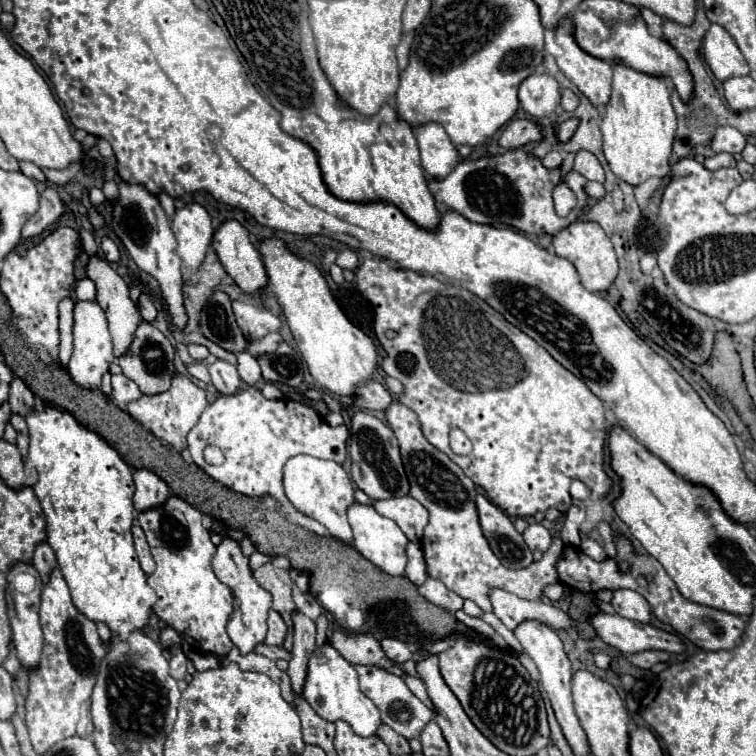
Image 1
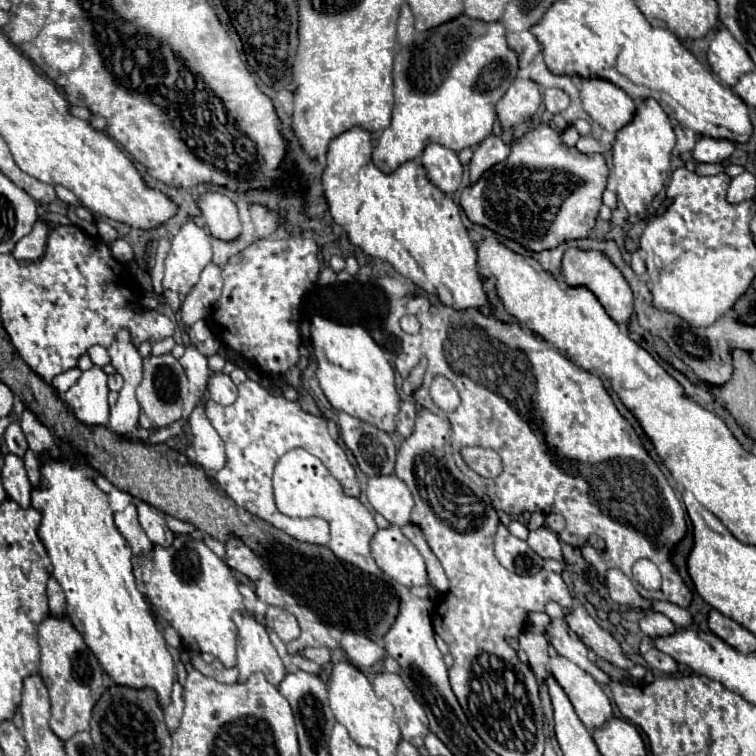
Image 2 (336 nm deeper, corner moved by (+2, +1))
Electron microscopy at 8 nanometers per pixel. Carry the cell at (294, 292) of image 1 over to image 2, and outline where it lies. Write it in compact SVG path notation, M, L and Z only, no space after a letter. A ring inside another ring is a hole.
M321 316L311 320L311 342L317 360L317 380L323 394L335 410L347 412L363 422L375 424L385 432L395 430L393 416L399 408L399 394L395 388L395 370L387 354L361 326L345 326Z

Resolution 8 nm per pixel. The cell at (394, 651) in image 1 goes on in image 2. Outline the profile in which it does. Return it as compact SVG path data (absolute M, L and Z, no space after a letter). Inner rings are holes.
M345 632L341 638L341 648L347 652L351 664L355 668L367 668L385 658L385 648L367 636L355 634L355 632Z

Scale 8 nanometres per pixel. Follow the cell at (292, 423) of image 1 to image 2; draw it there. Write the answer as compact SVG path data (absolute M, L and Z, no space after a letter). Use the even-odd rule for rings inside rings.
M245 380L239 384L239 398L231 406L221 406L213 400L207 400L207 418L217 430L217 434L225 442L227 464L213 478L215 482L235 500L235 504L243 506L251 514L261 520L273 524L285 534L309 542L309 544L327 544L329 542L329 526L321 518L289 518L283 516L273 502L271 476L275 462L293 448L305 448L313 456L317 456L329 472L339 480L345 494L359 496L359 482L351 462L347 460L345 450L331 438L327 430L327 420L323 416L313 416L303 412L299 402L291 402L285 396L277 396L255 380Z

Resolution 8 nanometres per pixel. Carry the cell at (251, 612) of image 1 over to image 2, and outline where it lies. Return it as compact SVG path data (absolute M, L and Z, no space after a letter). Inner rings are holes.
M247 610L237 612L233 622L239 628L237 636L237 668L239 682L245 682L249 674L263 672L265 678L277 686L285 678L285 666L273 648L265 624Z

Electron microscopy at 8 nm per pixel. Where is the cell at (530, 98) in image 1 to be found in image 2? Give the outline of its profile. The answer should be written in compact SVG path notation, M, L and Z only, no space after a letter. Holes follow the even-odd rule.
M517 78L505 96L497 102L497 118L501 126L511 128L529 120L541 106L541 100L543 96L537 82Z

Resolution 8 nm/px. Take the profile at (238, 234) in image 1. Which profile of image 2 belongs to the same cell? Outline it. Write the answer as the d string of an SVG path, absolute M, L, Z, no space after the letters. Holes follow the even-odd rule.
M207 192L207 194L199 196L197 204L203 212L205 226L213 238L219 238L225 242L239 238L241 220L237 214L237 206L225 194Z

